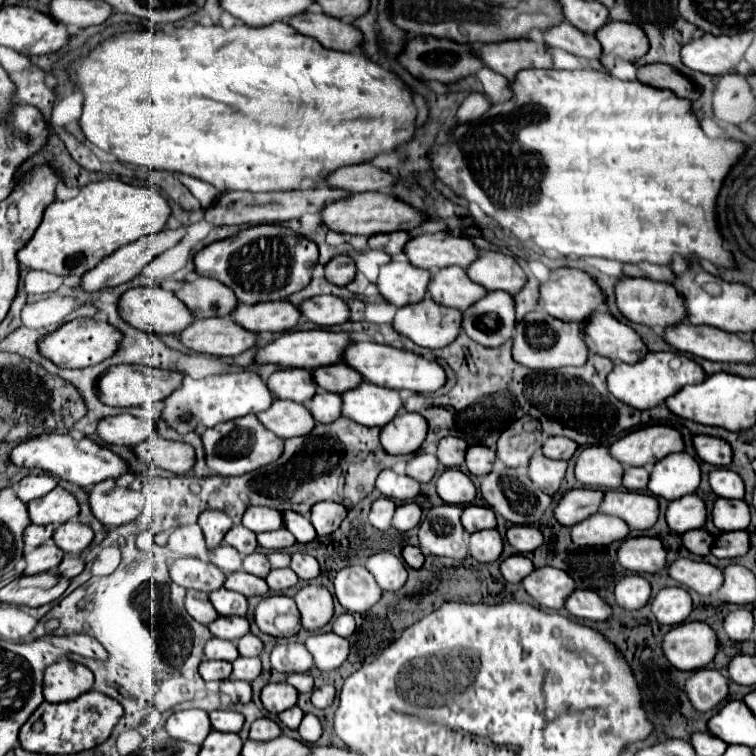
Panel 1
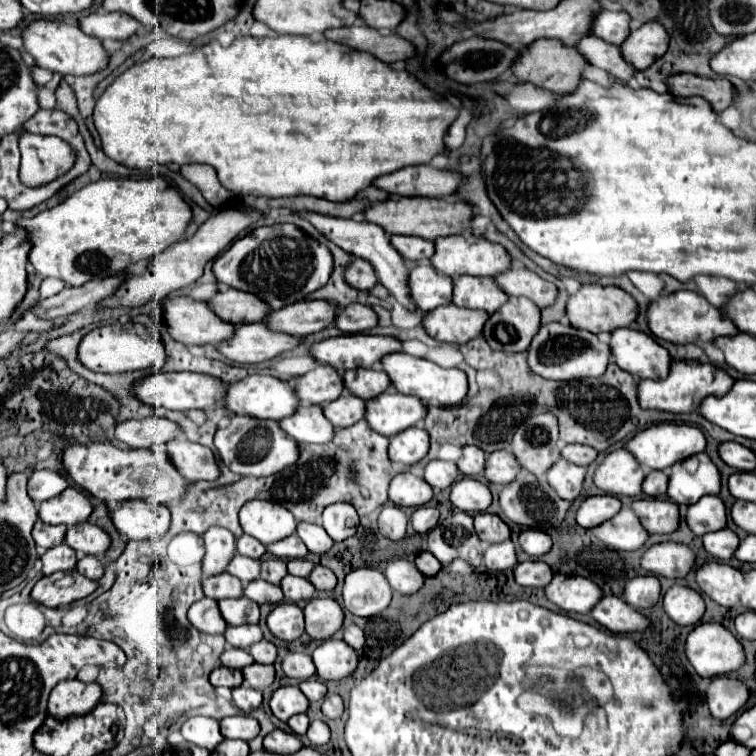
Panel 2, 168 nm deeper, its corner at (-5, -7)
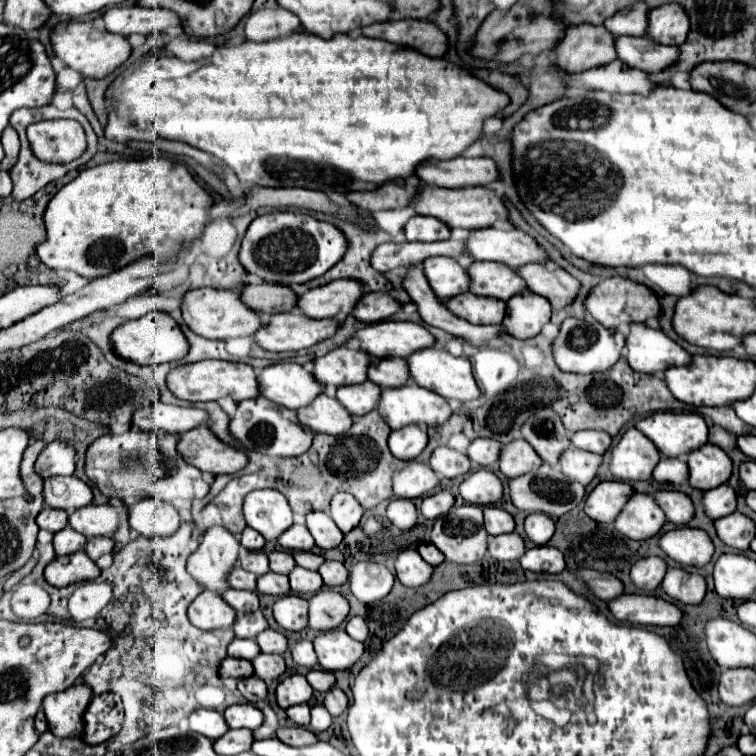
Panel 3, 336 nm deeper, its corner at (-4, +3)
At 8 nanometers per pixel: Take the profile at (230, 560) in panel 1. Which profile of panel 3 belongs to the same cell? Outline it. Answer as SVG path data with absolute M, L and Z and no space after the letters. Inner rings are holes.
M240 549L238 553L238 565L254 575L264 575L270 571L268 567L268 557L262 551L248 551L248 549Z

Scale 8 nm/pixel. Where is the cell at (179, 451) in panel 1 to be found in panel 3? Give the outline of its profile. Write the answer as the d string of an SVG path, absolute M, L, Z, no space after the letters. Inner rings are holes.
M204 425L182 433L178 439L178 451L184 461L212 475L236 473L248 463L248 457L242 449L224 445Z

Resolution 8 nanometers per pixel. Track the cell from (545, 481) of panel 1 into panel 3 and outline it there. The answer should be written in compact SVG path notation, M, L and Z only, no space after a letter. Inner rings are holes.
M568 447L562 453L558 465L560 465L560 471L566 477L572 477L574 481L578 481L582 485L588 485L594 479L600 463L602 463L600 455L594 455L594 453L576 449L576 447Z

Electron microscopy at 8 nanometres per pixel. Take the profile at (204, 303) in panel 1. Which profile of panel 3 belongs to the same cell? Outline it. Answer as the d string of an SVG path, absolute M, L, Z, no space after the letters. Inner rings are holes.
M246 283L240 287L240 299L256 313L274 315L284 311L296 311L296 293L284 285L272 283Z

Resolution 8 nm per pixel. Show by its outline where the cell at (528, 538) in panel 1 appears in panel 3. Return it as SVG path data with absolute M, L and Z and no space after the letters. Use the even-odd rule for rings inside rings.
M532 513L524 521L526 535L534 545L546 545L550 537L554 535L554 521L548 515L542 513Z

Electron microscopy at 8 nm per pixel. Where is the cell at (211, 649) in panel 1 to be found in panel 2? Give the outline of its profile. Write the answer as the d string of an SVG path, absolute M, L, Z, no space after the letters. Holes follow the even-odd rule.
M227 647L221 655L221 665L231 667L231 669L243 669L247 665L253 663L253 657L249 655L249 651L245 649L235 649L235 647Z

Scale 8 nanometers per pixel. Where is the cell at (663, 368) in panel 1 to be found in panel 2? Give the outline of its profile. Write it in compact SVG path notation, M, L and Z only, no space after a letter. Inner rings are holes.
M675 361L669 377L661 381L641 381L639 383L639 403L641 407L649 409L659 409L659 411L669 411L669 413L697 413L701 407L701 401L709 395L725 395L733 387L735 379L727 375L723 369L711 365L711 363L701 363L701 361Z

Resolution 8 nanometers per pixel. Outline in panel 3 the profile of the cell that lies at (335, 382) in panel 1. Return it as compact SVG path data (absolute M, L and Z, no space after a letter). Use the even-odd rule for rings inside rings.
M400 357L380 359L368 367L368 379L372 379L382 389L384 387L402 387L408 381L406 361Z

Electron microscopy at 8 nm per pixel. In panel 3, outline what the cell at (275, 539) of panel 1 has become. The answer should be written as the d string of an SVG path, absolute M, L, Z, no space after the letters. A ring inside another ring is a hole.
M292 525L278 537L278 545L288 551L310 551L314 547L314 539L306 525Z

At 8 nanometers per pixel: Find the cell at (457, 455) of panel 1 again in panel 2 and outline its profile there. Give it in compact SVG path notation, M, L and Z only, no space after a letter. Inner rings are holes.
M463 447L463 457L457 461L457 467L463 475L479 475L485 471L487 455L479 447Z

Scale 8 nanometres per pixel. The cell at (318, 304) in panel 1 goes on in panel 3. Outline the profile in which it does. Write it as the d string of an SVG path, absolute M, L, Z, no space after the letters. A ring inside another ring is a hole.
M366 293L354 307L354 317L362 323L378 323L400 311L400 303L388 293Z

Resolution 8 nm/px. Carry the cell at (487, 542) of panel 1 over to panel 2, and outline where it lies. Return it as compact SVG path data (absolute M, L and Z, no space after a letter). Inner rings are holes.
M511 541L499 543L499 545L489 545L483 555L485 567L491 571L503 571L503 569L513 569L517 565L515 557L515 547Z

